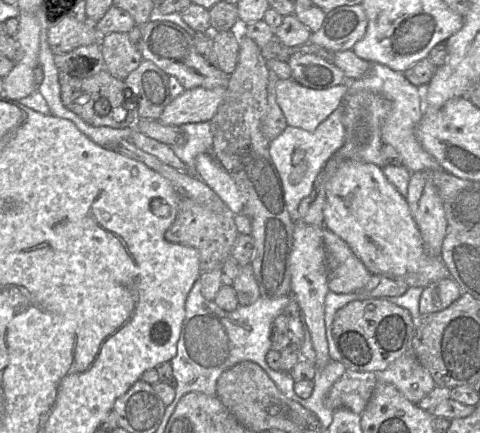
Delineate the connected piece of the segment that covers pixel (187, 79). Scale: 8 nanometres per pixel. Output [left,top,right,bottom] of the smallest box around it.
[140,20,228,89]

